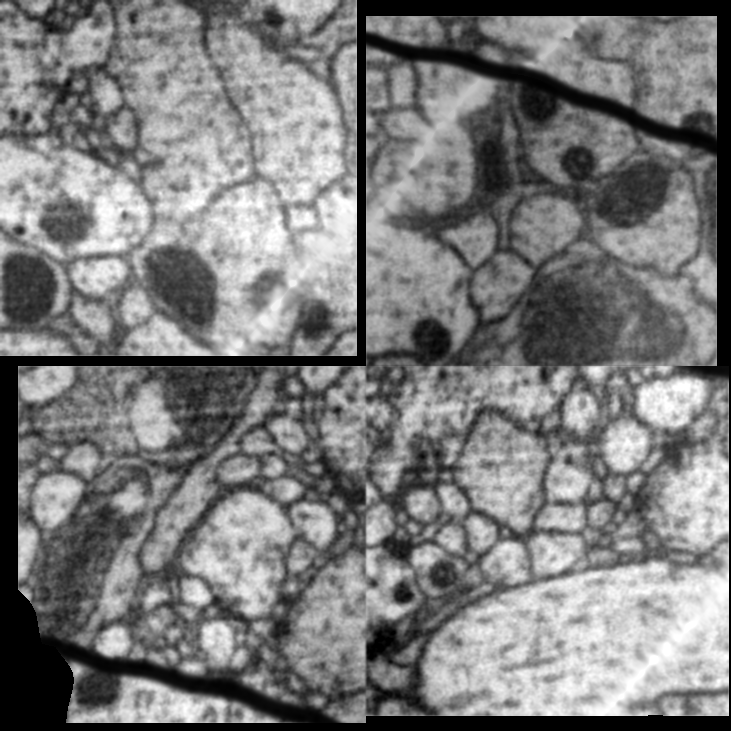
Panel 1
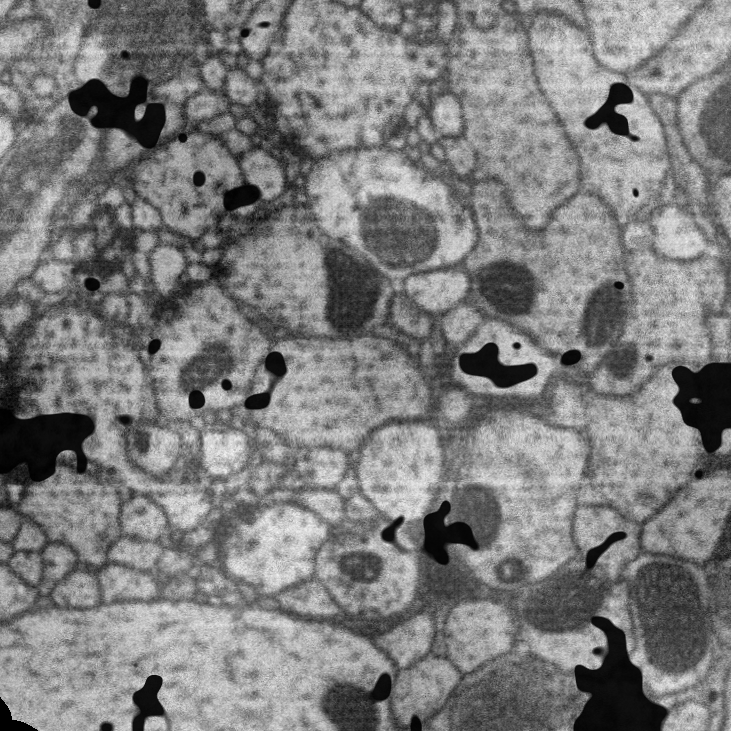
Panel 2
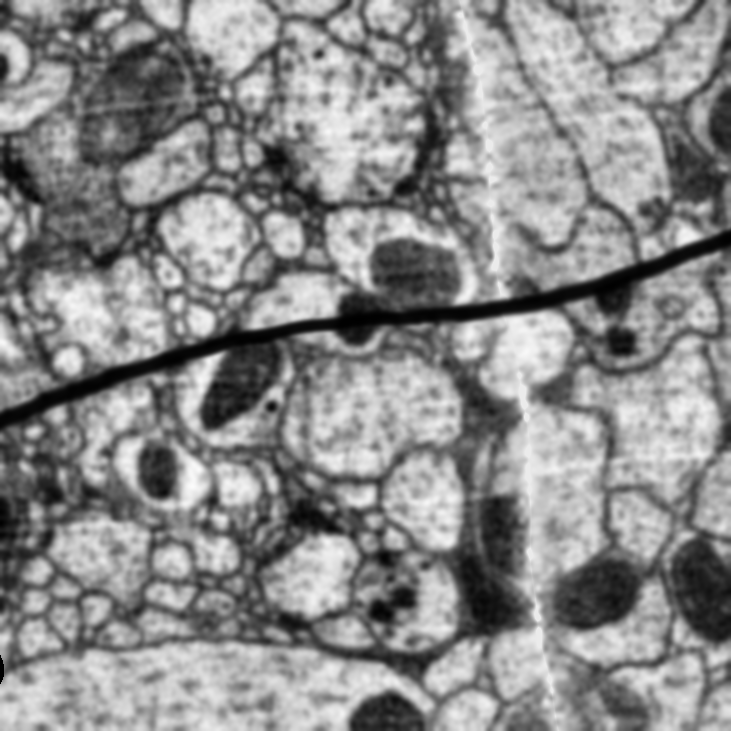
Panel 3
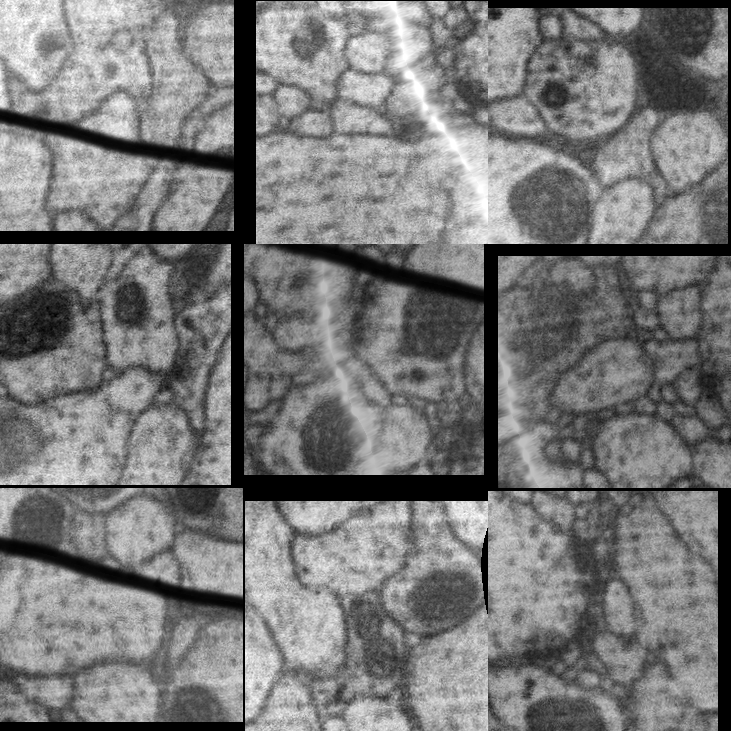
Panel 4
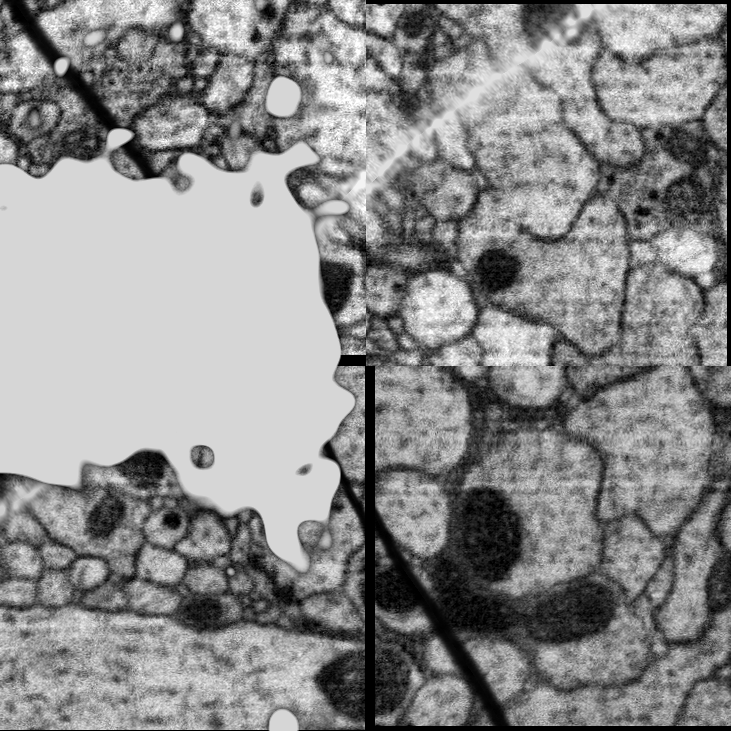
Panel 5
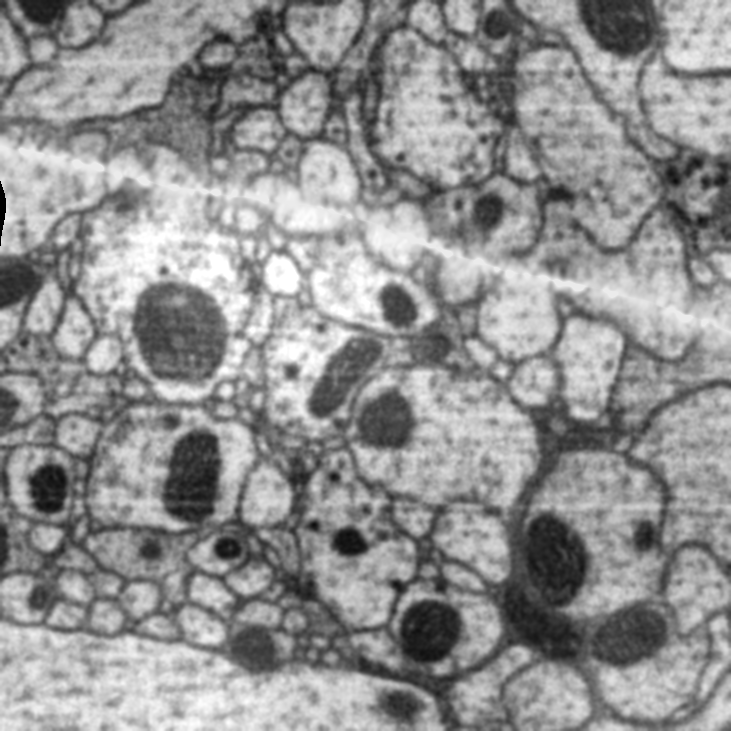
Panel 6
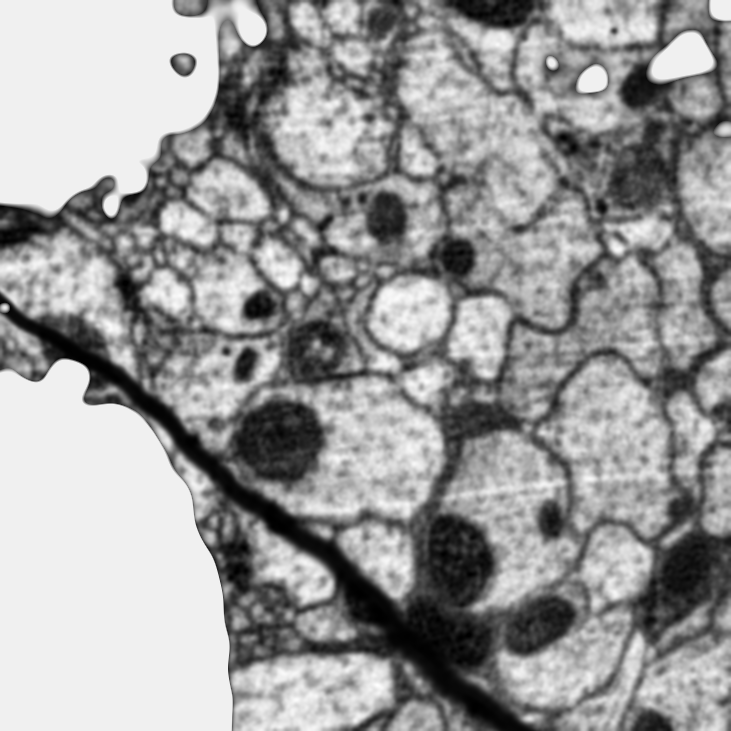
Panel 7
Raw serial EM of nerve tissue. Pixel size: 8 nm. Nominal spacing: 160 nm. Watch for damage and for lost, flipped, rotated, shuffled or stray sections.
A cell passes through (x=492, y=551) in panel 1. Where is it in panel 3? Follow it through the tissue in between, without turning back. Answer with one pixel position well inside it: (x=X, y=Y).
(x=116, y=633)

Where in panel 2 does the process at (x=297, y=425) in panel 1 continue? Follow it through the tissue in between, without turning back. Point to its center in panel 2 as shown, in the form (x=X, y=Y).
(x=241, y=89)

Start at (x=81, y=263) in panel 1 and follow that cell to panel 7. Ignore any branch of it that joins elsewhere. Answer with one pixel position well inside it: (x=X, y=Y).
(x=411, y=309)

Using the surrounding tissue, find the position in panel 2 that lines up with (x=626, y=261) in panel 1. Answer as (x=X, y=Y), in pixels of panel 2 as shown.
(x=556, y=660)

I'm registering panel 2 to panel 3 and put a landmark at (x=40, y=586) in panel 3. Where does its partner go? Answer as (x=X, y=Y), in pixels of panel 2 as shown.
(x=9, y=545)

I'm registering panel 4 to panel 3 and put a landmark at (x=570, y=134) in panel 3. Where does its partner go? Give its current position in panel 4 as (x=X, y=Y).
(x=256, y=607)

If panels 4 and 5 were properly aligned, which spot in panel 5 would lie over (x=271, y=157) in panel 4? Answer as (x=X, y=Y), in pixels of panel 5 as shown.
(x=59, y=621)

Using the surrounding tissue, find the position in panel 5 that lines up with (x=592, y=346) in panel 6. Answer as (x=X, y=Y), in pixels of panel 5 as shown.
(x=517, y=335)

